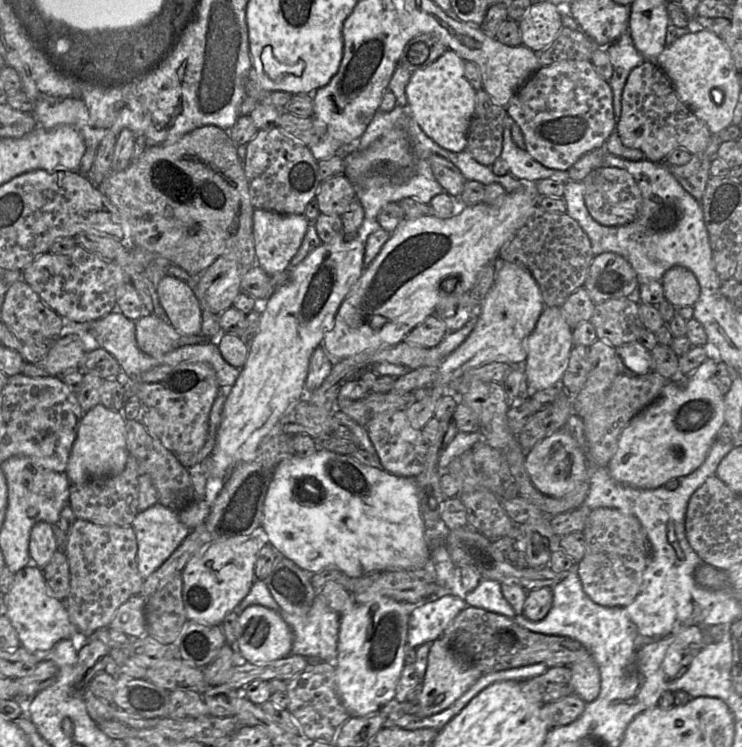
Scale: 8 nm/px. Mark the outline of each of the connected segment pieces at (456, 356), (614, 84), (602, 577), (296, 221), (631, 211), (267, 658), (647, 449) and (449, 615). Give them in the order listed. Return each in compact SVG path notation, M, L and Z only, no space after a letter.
M504 261L497 272L495 269L494 284L481 304L475 328L468 338L440 363L436 378L428 386L428 395L405 411L411 426L422 430L434 417L438 401L444 396L451 396L457 404L461 404L460 376L467 370L494 362L510 366L523 365L527 358L527 338L535 329L544 308L539 286L532 274L518 264Z
M628 30L604 49L613 66L613 74L608 83L612 90L613 111L617 123L621 116L621 99L627 78L631 70L647 60L635 48Z
M597 508L586 519L583 534L586 552L577 564L584 592L598 605L626 607L639 594L650 559L650 546L640 521L616 509Z
M254 209L253 238L257 264L270 276L286 271L302 244L309 224L304 215L282 215Z
M600 167L591 171L583 180L584 202L592 218L603 226L622 226L633 222L641 204L641 192L626 170Z
M251 605L239 613L238 640L240 656L251 664L272 662L291 654L293 632L275 611L261 605Z
M715 352L691 374L677 375L662 389L659 398L638 413L622 431L608 471L617 482L639 489L656 489L668 481L683 478L695 471L706 459L719 428L725 423L724 396L714 383L714 372L718 362Z
M452 595L428 598L419 605L408 606L407 643L414 648L440 638L451 621L466 607L465 600Z

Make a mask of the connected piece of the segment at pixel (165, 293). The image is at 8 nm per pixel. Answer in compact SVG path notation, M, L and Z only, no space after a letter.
M166 275L156 286L167 321L184 335L199 335L202 312L199 300L190 286L179 278Z

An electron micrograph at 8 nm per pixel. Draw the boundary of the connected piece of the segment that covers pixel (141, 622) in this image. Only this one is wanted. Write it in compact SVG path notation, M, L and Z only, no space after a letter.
M139 594L132 596L117 609L107 627L121 631L129 637L141 637L145 635L145 606L146 598Z

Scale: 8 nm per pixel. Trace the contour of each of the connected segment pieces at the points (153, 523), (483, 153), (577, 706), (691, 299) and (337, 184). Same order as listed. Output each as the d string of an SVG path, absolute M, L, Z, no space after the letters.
M156 503L148 509L139 512L131 526L135 532L138 545L138 571L144 580L154 573L172 555L191 532L191 530L180 521L178 512L160 503Z
M484 89L476 91L465 151L479 164L490 167L499 158L506 117L505 107L496 105Z
M571 694L555 702L542 704L540 715L551 730L577 720L584 712L586 705L579 696Z
M674 266L661 279L665 299L675 308L693 307L700 295L694 274L682 266Z
M336 175L320 182L315 200L321 214L340 217L355 197L351 182L344 175Z

